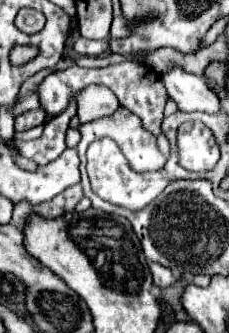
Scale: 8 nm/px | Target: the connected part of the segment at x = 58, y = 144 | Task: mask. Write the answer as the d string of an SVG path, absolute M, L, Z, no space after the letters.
M76 99L70 101L70 105L64 113L50 117L50 121L44 123L42 137L38 137L34 141L26 141L26 143L16 143L22 157L34 161L38 167L54 161L66 149L64 135L66 135L66 129L70 125L70 119L74 115L76 115Z

